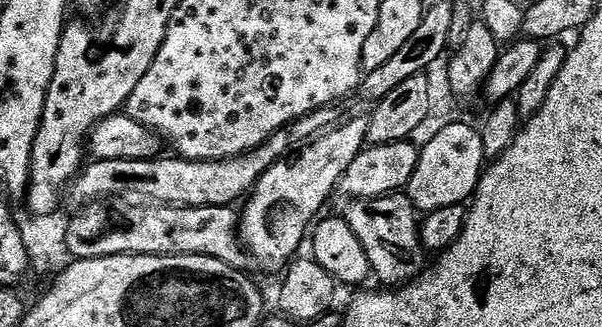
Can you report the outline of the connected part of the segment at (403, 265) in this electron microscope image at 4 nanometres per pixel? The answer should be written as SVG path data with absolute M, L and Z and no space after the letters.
M406 193L396 195L385 195L379 199L356 199L345 204L344 217L348 225L352 225L352 233L360 237L360 245L364 245L364 253L368 253L370 270L373 278L379 279L382 285L405 285L417 275L422 274L428 263L428 252L423 249L422 242L418 236L420 226L420 215L410 196Z

